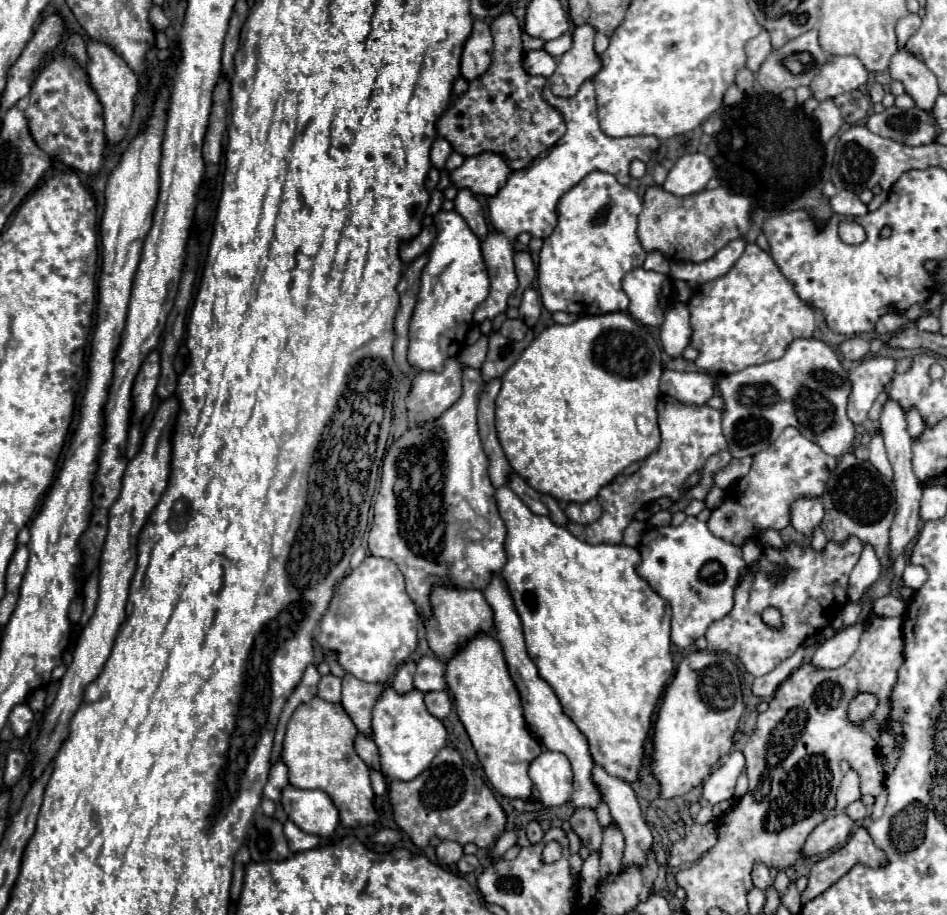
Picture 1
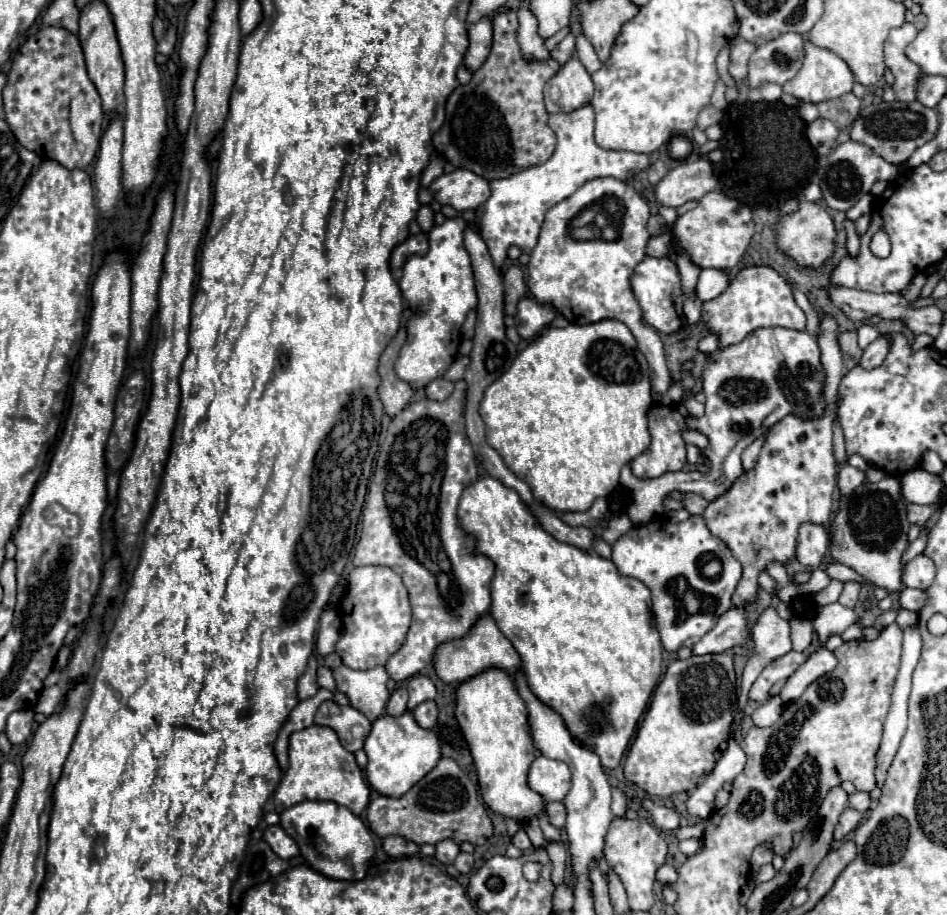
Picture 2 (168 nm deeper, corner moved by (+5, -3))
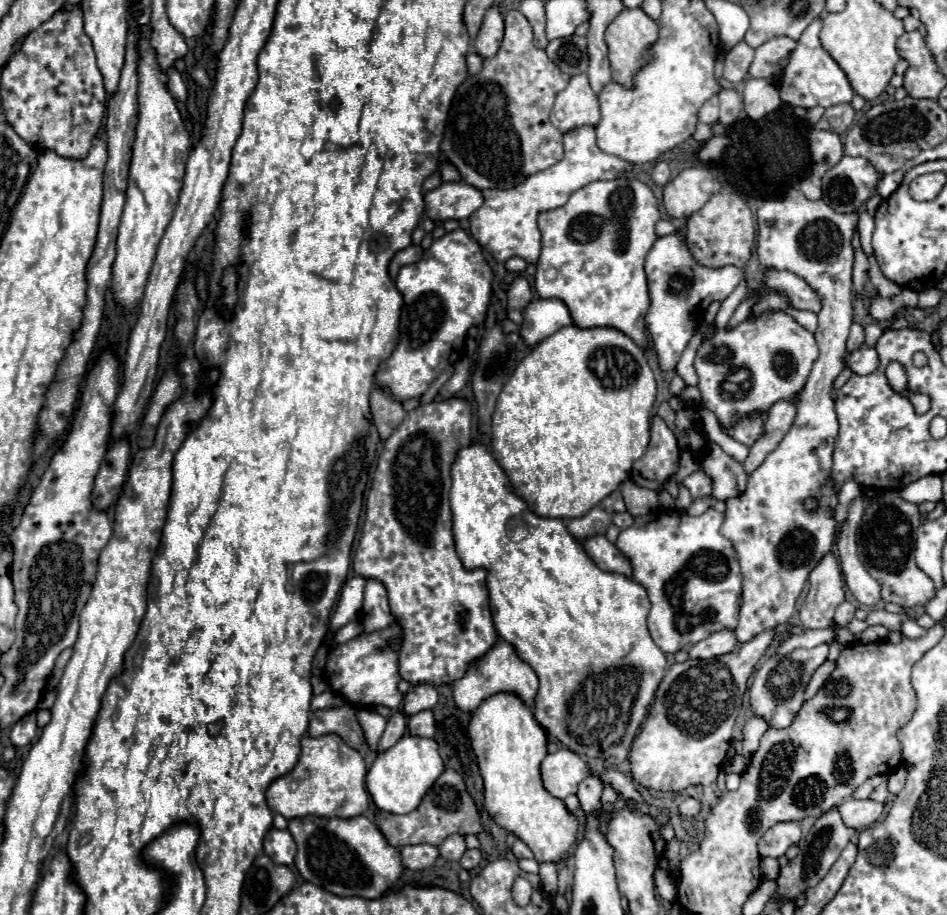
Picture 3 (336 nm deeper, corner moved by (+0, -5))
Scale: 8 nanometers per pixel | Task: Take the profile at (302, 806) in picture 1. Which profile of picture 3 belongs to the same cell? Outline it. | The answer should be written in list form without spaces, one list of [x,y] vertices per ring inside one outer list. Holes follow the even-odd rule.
[[[364,815],[352,819],[336,817],[296,817],[288,821],[288,831],[292,833],[298,853],[296,867],[304,881],[310,881],[334,895],[356,895],[366,899],[380,897],[390,889],[402,873],[402,861],[396,847],[388,845],[378,827]]]

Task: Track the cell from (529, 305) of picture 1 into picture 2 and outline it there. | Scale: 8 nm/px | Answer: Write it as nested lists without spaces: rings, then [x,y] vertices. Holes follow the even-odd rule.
[[[523,297],[517,305],[517,315],[515,315],[515,327],[521,335],[521,339],[529,339],[537,335],[543,327],[547,327],[559,313],[551,305],[543,305],[535,299]]]

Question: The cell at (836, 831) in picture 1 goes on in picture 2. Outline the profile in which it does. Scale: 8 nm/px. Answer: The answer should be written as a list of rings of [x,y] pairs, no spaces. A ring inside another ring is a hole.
[[[845,807],[845,811],[841,813],[841,819],[837,823],[837,829],[835,829],[835,841],[843,841],[849,833],[853,833],[857,829],[857,825],[861,823],[863,819],[863,813],[853,809],[853,807]]]

